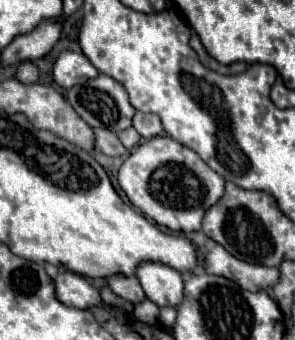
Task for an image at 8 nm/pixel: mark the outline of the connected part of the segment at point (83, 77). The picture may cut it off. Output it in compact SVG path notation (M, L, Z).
M64 51L54 63L54 81L64 89L84 85L84 81L90 81L96 75L98 75L96 67L82 53Z

